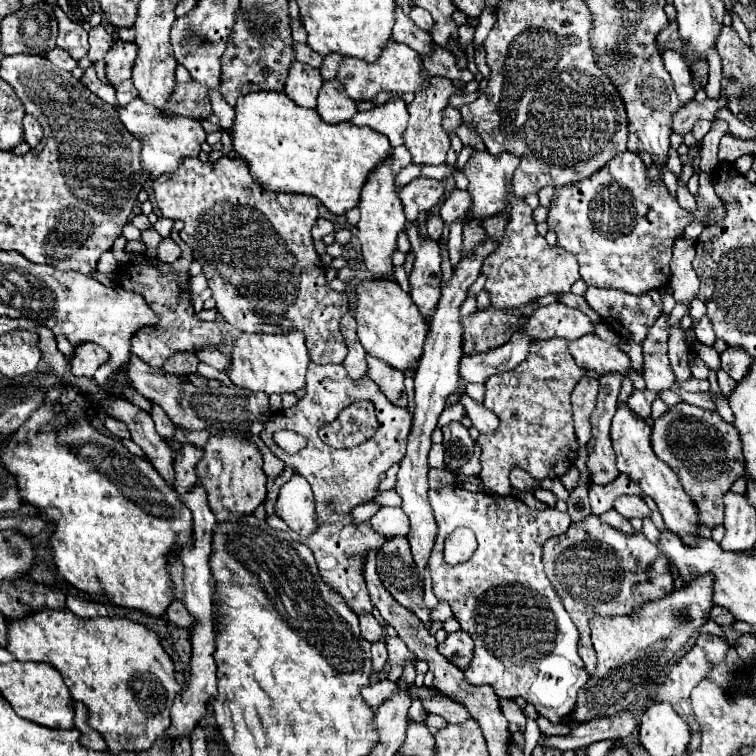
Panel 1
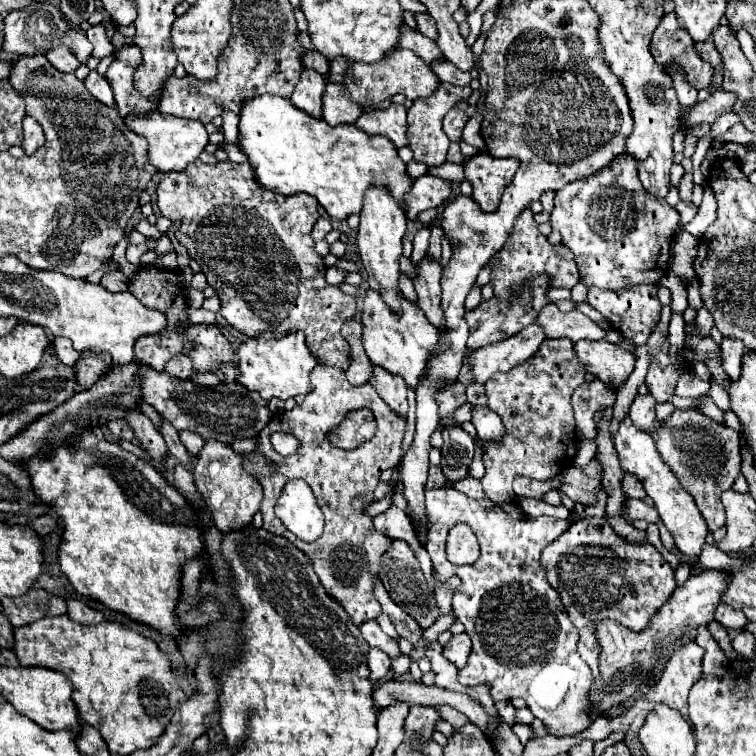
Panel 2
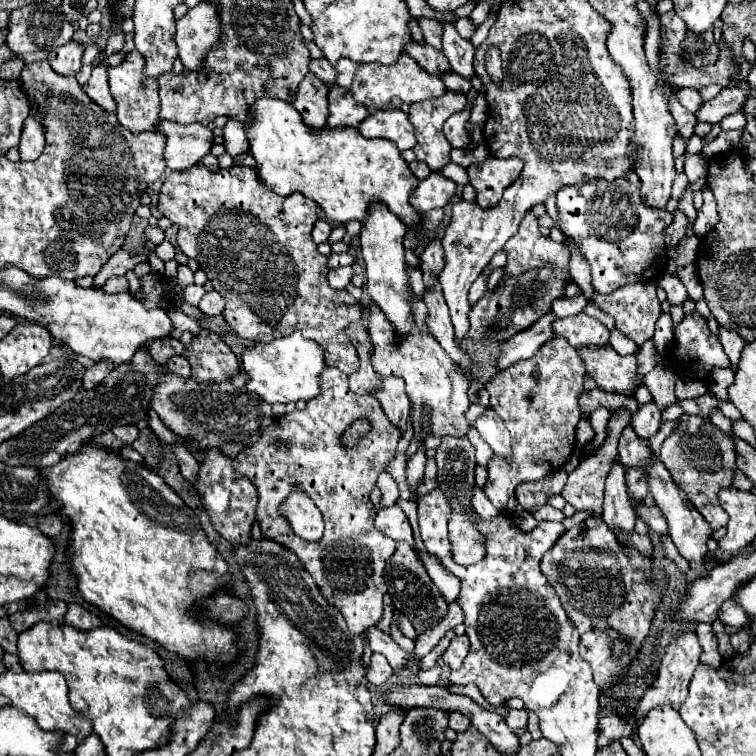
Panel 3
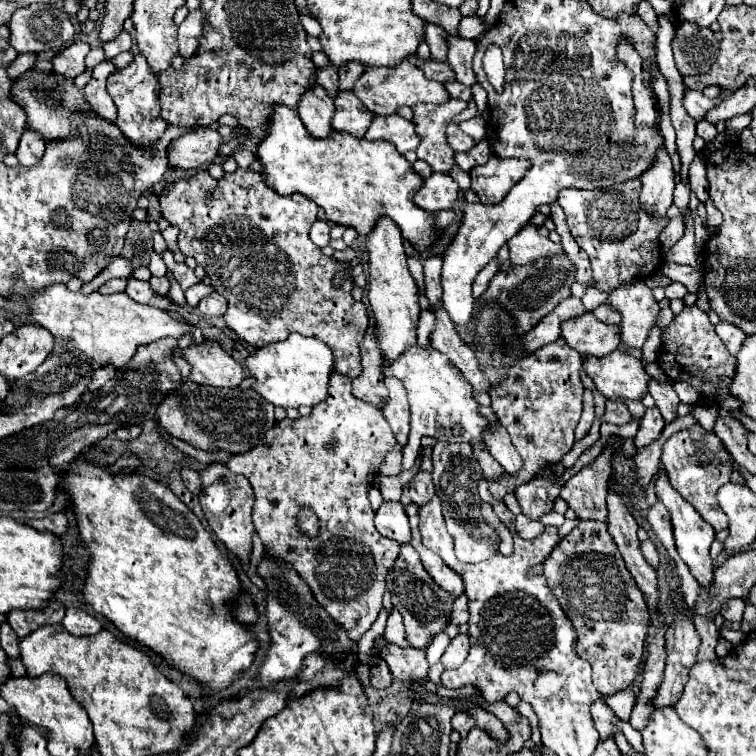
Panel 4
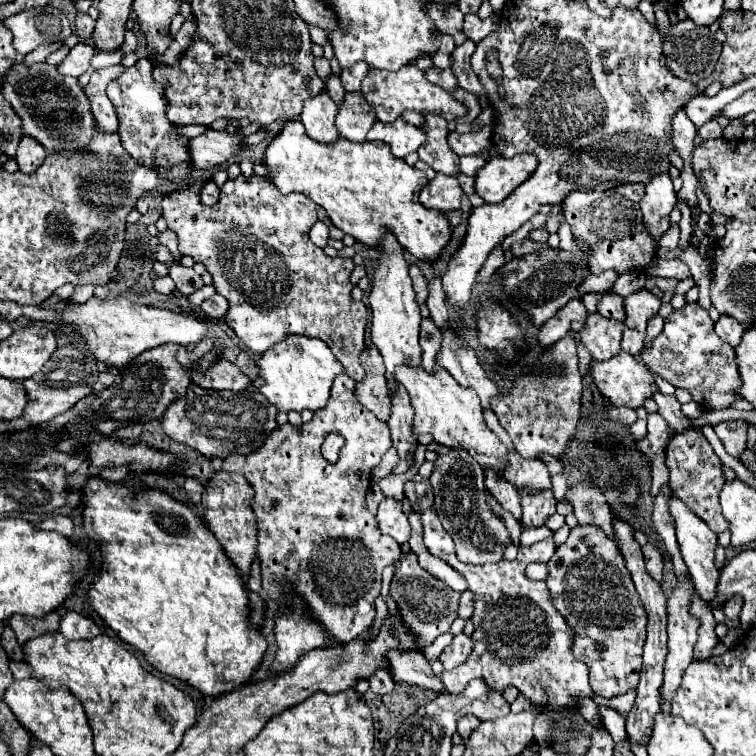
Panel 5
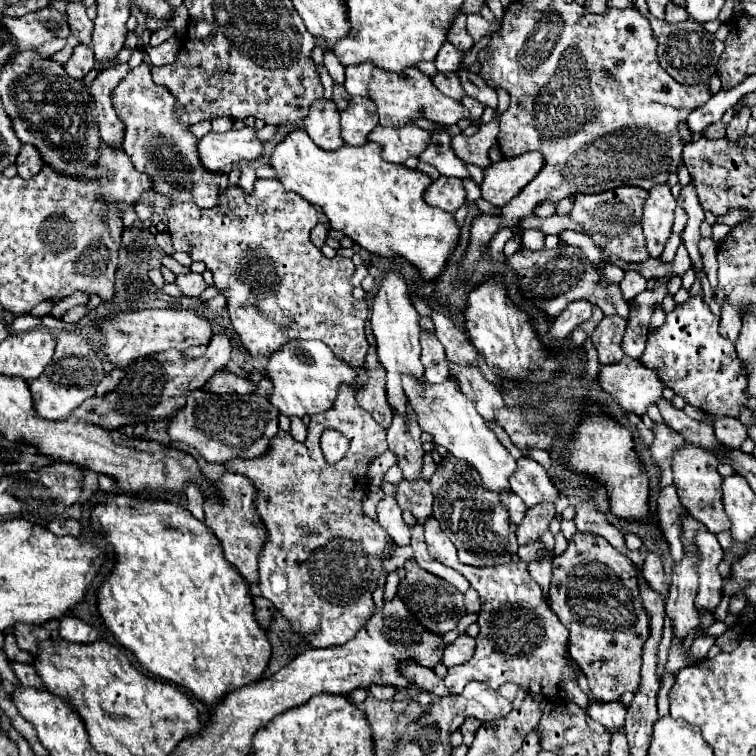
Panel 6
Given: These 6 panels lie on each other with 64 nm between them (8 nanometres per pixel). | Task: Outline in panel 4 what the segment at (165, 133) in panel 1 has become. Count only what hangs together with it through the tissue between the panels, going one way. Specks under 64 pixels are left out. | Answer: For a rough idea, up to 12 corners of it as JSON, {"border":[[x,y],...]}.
{"border":[[212,128],[174,140],[170,164],[182,170],[212,164],[222,138]]}

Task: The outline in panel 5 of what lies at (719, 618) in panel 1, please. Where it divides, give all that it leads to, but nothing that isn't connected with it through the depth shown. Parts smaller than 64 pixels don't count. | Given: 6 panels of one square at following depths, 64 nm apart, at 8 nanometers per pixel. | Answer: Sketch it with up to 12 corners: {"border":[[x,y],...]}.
{"border":[[734,596],[724,604],[724,614],[730,620],[740,616],[742,600]]}

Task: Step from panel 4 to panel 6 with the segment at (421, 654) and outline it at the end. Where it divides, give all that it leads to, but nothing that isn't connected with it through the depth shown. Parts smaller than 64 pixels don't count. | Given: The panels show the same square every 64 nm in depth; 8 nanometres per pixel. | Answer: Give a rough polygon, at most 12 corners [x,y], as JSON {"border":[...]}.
{"border":[[408,664],[404,672],[416,686],[434,696],[450,694],[444,682],[428,668]]}

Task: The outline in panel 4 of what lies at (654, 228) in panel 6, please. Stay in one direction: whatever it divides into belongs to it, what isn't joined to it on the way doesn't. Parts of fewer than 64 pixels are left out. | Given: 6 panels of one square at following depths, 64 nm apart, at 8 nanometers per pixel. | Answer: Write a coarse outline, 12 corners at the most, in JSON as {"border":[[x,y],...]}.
{"border":[[666,148],[642,176],[640,206],[666,218],[674,170]]}

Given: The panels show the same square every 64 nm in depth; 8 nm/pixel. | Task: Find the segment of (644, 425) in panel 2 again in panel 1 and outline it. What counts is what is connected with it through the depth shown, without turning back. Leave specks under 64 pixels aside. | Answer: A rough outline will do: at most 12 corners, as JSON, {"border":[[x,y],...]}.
{"border":[[634,390],[628,408],[642,420],[650,418],[656,392]]}

